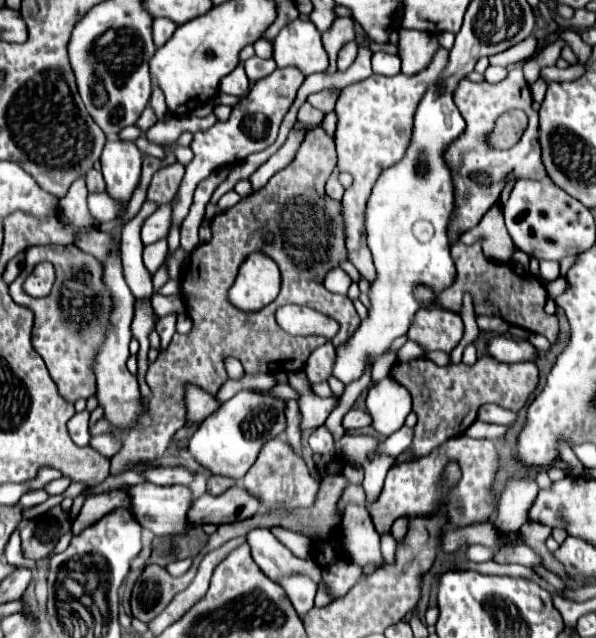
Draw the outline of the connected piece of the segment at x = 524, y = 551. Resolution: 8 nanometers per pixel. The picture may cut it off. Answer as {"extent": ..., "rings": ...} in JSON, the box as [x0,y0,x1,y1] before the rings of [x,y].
{"extent":[494,545,542,567],"rings":[[[514,545],[514,547],[502,547],[496,551],[494,559],[496,563],[520,563],[526,567],[534,567],[534,565],[542,565],[540,557],[526,545]]]}

